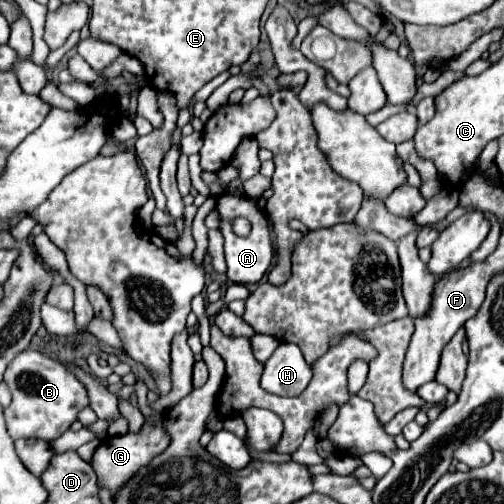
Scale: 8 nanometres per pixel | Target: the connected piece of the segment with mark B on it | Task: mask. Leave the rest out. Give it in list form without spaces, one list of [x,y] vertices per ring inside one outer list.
[[[25,348],[21,356],[15,356],[15,360],[7,366],[3,380],[13,396],[11,406],[5,410],[7,428],[13,440],[19,438],[39,438],[47,442],[55,440],[65,430],[69,430],[71,422],[77,420],[77,414],[85,406],[89,406],[89,398],[83,384],[71,372],[67,372],[63,364],[33,348]]]

